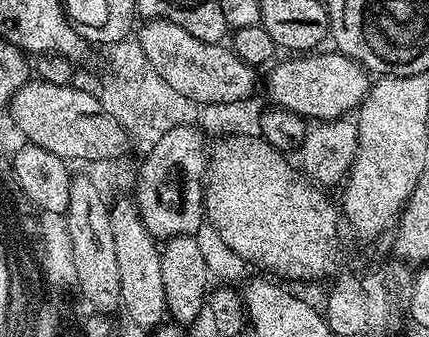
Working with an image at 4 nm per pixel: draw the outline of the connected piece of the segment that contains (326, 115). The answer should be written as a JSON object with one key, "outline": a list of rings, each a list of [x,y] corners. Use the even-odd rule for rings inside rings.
{"outline":[[[317,51],[312,55],[293,55],[290,61],[278,60],[268,70],[269,78],[266,81],[264,78],[263,89],[265,85],[274,106],[289,109],[306,119],[314,117],[312,120],[317,123],[344,118],[360,106],[369,92],[370,74],[347,55],[336,51],[321,52],[325,51]]]}

